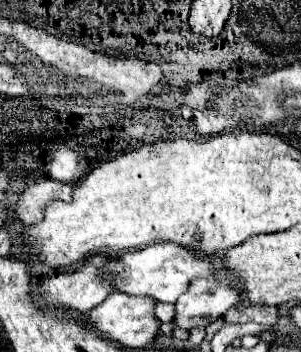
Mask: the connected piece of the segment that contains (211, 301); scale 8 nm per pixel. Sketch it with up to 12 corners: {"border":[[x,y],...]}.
{"border":[[195,280],[175,302],[179,328],[207,326],[241,292]]}

